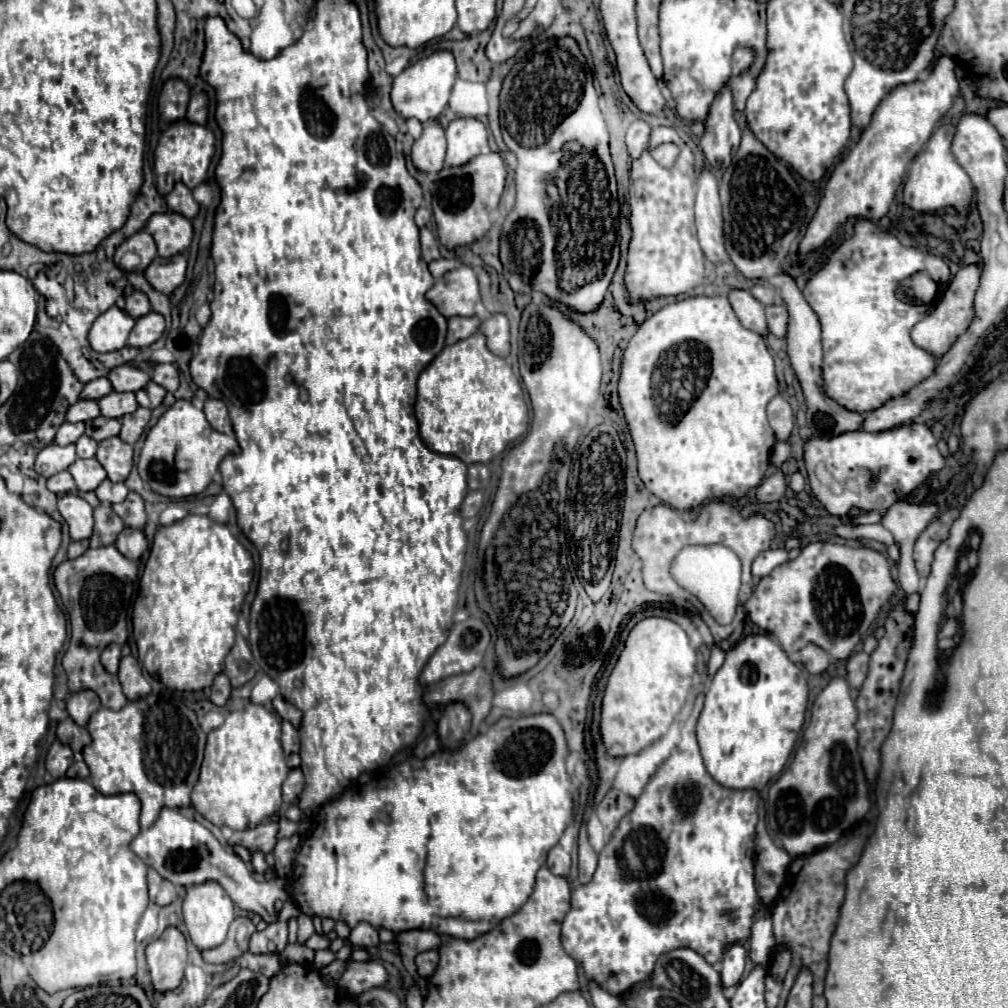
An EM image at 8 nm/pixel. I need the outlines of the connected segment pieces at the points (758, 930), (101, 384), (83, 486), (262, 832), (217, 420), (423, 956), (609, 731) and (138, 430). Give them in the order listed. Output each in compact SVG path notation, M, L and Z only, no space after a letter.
M763 910L755 912L755 922L751 928L749 938L749 958L753 964L767 966L769 952L773 950L773 930L771 930L771 916Z
M97 378L97 380L91 380L91 382L85 384L85 388L81 392L81 398L99 400L99 398L107 396L109 392L113 392L113 386L111 386L109 378Z
M89 458L89 460L75 460L71 466L69 466L69 472L71 476L75 478L75 484L81 492L89 492L89 490L95 490L105 478L107 478L107 472L105 468L99 464L97 458Z
M267 822L267 824L259 824L257 828L249 828L249 830L243 830L243 832L233 832L233 836L227 840L229 846L245 846L249 848L251 852L263 852L263 854L269 854L273 852L273 846L277 842L275 838L277 834L277 824L275 822Z
M209 398L205 402L205 408L203 408L209 424L217 430L217 432L223 432L223 434L233 434L233 428L231 428L231 420L229 420L229 412L227 412L227 406L223 400L217 400L217 398Z
M435 950L421 952L421 954L417 954L417 958L415 958L417 970L419 970L419 974L421 974L421 976L425 976L425 978L429 978L429 976L435 972L437 962L439 962L439 954L437 954Z
M649 616L637 622L633 630L629 632L625 640L625 648L621 650L619 660L607 680L603 702L601 702L599 730L601 730L601 740L603 740L607 756L615 758L615 756L637 754L649 744L653 744L655 740L659 740L669 730L679 710L683 708L689 688L691 688L695 668L697 668L697 652L691 648L689 636L675 620L661 618L661 616Z
M137 408L131 414L123 416L123 428L119 432L121 440L125 440L127 444L135 444L139 440L139 436L143 434L145 426L149 424L151 418L151 410L149 408Z

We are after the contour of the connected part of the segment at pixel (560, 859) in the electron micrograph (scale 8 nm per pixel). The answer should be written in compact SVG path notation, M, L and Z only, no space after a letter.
M559 844L553 846L551 852L547 854L547 868L557 876L567 876L569 874L569 866L571 866L569 854Z

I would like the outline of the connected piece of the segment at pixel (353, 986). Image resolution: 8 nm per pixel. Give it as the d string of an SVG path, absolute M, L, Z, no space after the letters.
M349 962L345 974L337 982L339 988L345 988L345 992L359 996L371 988L381 988L389 980L389 974L383 964L379 962Z

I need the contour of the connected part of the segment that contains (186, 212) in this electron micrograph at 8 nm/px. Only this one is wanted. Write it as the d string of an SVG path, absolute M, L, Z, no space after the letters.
M177 182L175 188L165 196L165 200L167 200L169 210L181 212L183 216L193 218L193 216L197 216L197 212L199 212L199 204L193 200L191 190L189 190L183 182Z

